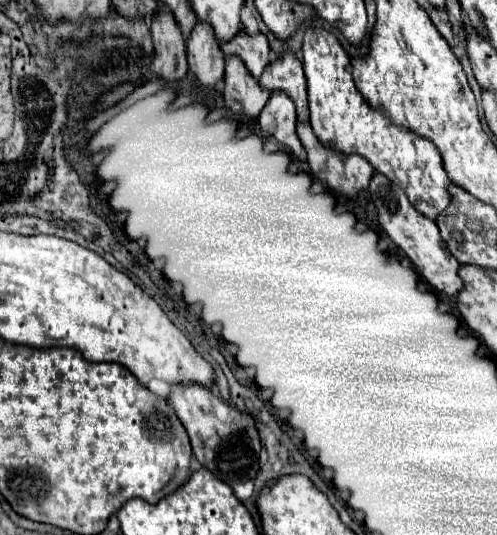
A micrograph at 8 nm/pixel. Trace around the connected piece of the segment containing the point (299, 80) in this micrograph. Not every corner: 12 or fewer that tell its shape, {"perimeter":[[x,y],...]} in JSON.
{"perimeter":[[293,52],[267,64],[259,84],[289,94],[309,120],[307,80]]}

